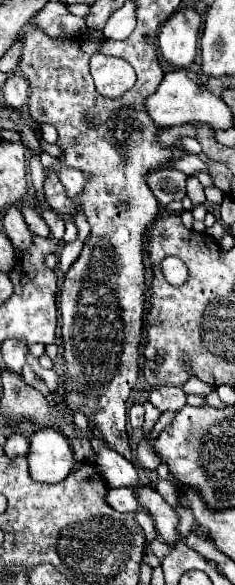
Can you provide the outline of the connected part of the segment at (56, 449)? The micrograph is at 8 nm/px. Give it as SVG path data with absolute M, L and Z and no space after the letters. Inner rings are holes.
M53 429L35 431L29 437L29 475L39 483L59 483L69 475L69 469L75 461L75 455L67 439Z

